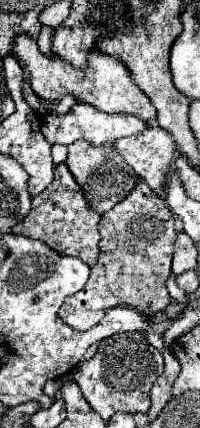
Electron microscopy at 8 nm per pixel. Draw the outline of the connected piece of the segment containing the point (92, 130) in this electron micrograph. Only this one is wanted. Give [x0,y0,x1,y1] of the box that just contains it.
[41,102,147,146]

